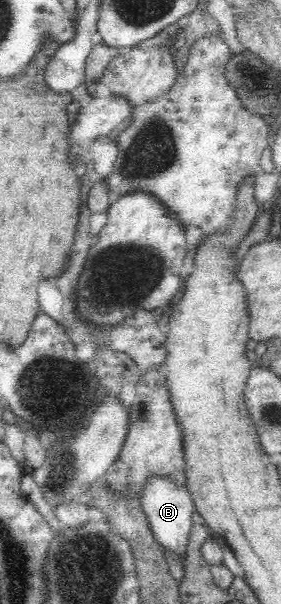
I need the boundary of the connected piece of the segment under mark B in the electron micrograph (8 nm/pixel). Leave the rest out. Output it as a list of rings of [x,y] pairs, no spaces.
[[[151,477],[147,481],[147,487],[143,491],[140,504],[156,542],[164,551],[168,551],[173,557],[176,557],[179,567],[185,570],[185,567],[187,567],[187,543],[189,543],[193,524],[190,511],[195,510],[187,487],[177,487],[168,479],[162,479],[162,477]]]

